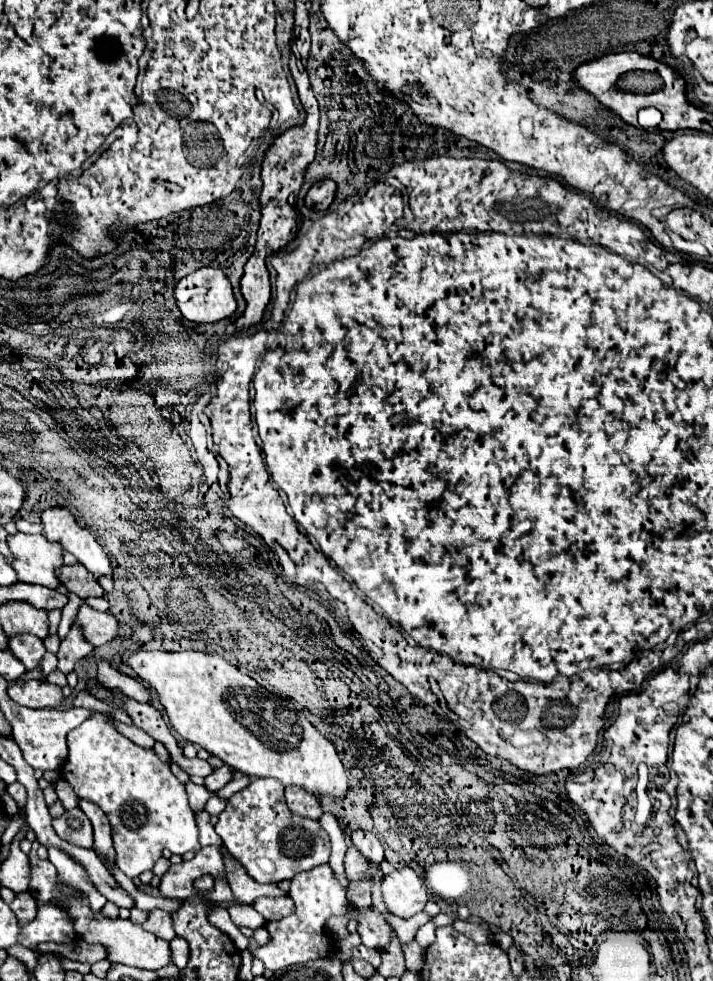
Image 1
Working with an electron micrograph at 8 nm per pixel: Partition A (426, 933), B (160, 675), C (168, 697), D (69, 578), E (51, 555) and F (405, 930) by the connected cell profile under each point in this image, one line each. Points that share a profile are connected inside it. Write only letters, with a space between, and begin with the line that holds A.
A
B C
D
E
F

